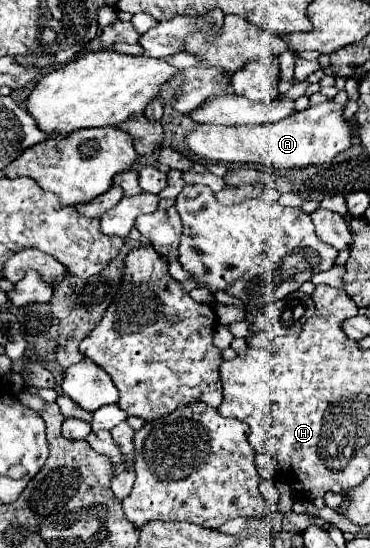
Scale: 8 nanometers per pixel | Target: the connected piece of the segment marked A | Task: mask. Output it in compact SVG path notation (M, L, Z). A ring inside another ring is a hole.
M334 101L310 105L304 111L296 111L290 117L270 125L212 125L198 123L196 129L186 133L188 149L208 161L220 163L264 163L276 169L282 167L306 167L332 161L338 153L352 145L354 129L342 117L342 107Z

